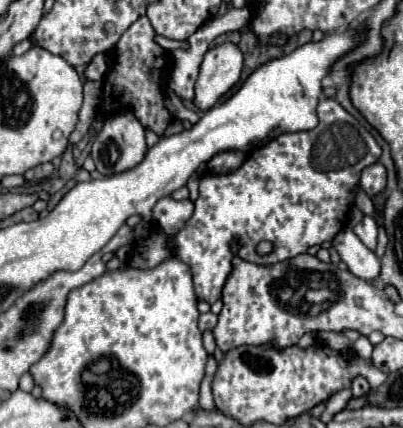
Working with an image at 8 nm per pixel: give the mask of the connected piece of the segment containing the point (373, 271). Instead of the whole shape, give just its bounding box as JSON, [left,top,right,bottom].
[331,227,381,281]

